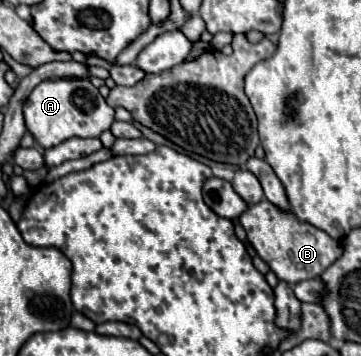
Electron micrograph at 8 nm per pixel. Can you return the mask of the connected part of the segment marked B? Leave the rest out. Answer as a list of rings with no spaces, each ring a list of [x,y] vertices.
[[[265,198],[259,204],[249,206],[239,216],[239,222],[245,228],[247,238],[257,250],[257,254],[269,264],[269,268],[277,274],[277,278],[287,284],[297,284],[301,280],[317,278],[343,252],[341,244],[329,238],[329,234],[317,230],[315,226],[309,226],[309,222],[301,222],[291,210],[287,212],[277,210],[277,206],[273,206]]]

